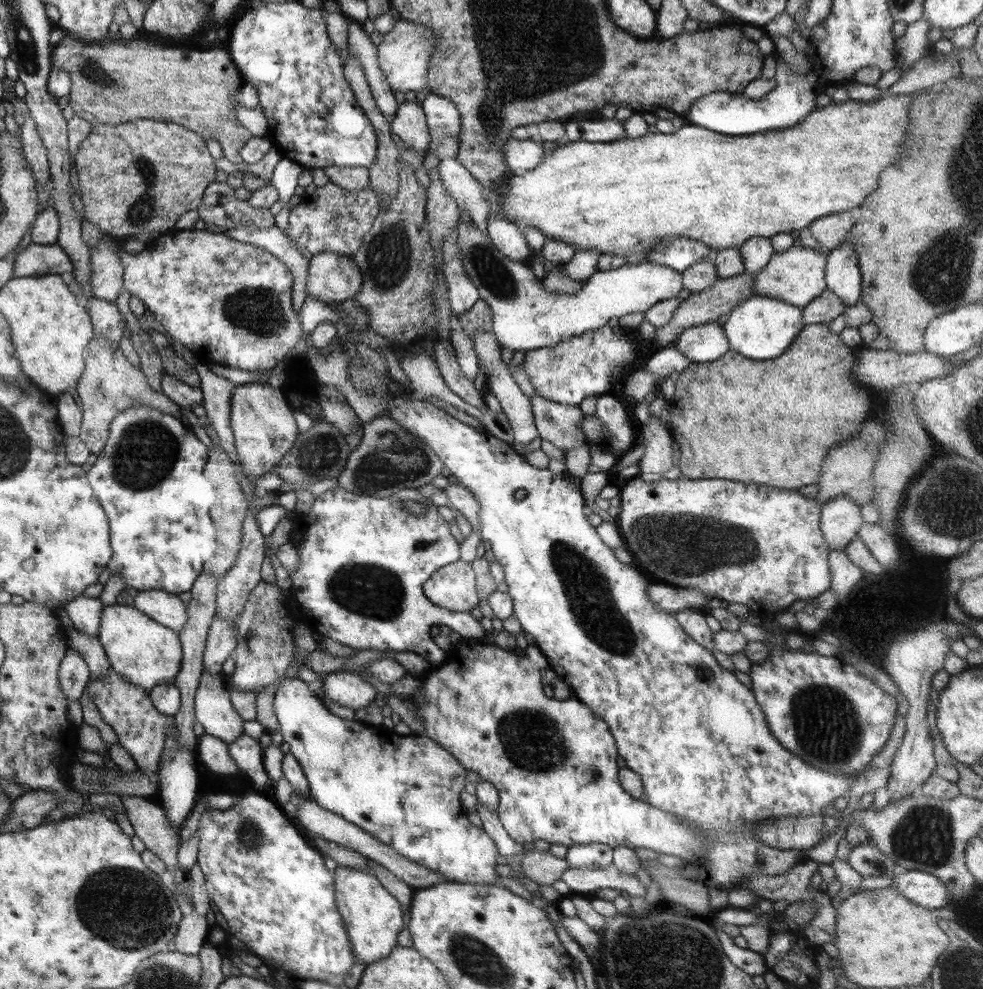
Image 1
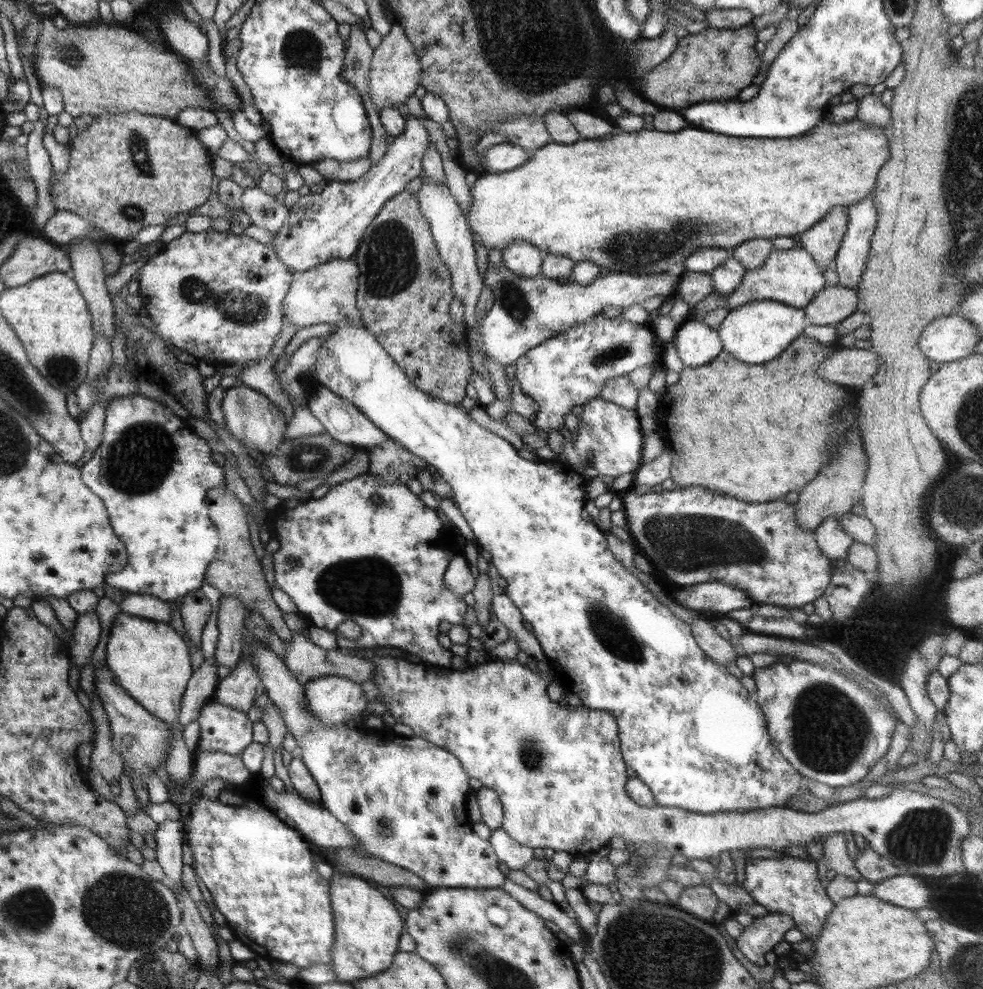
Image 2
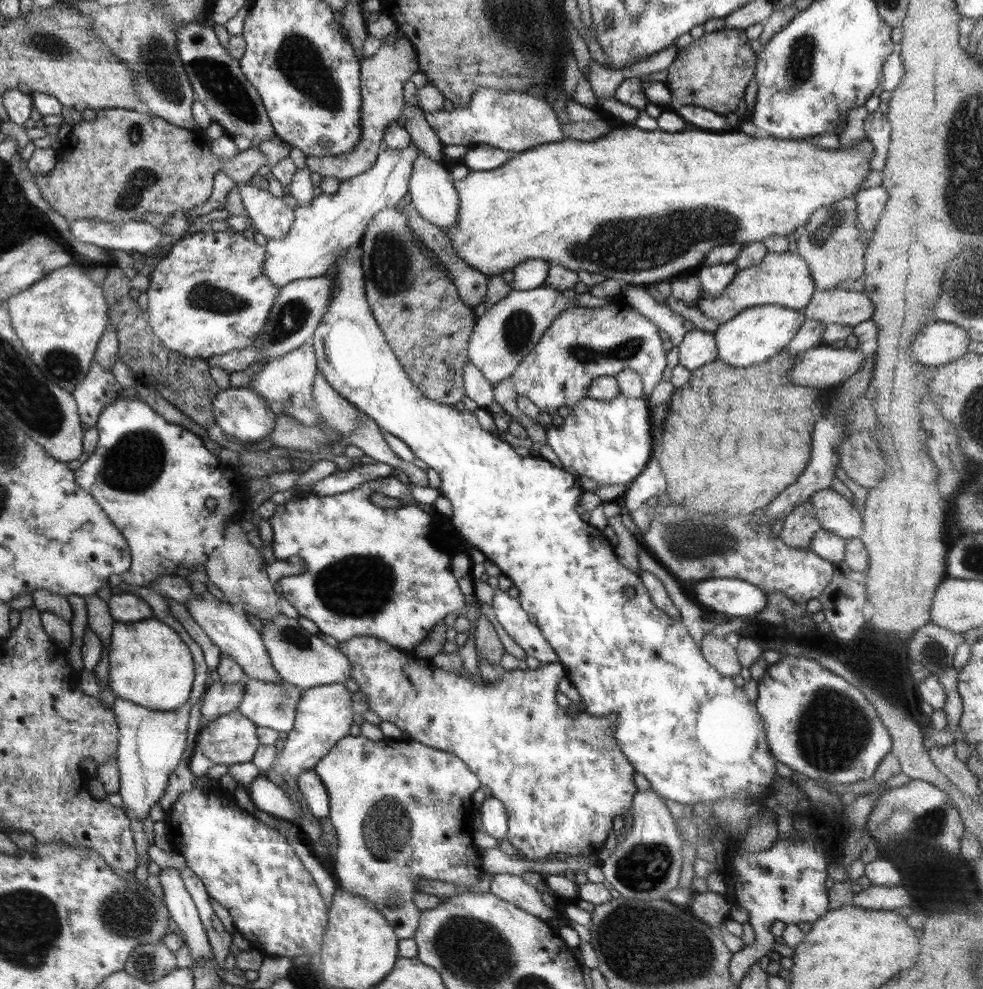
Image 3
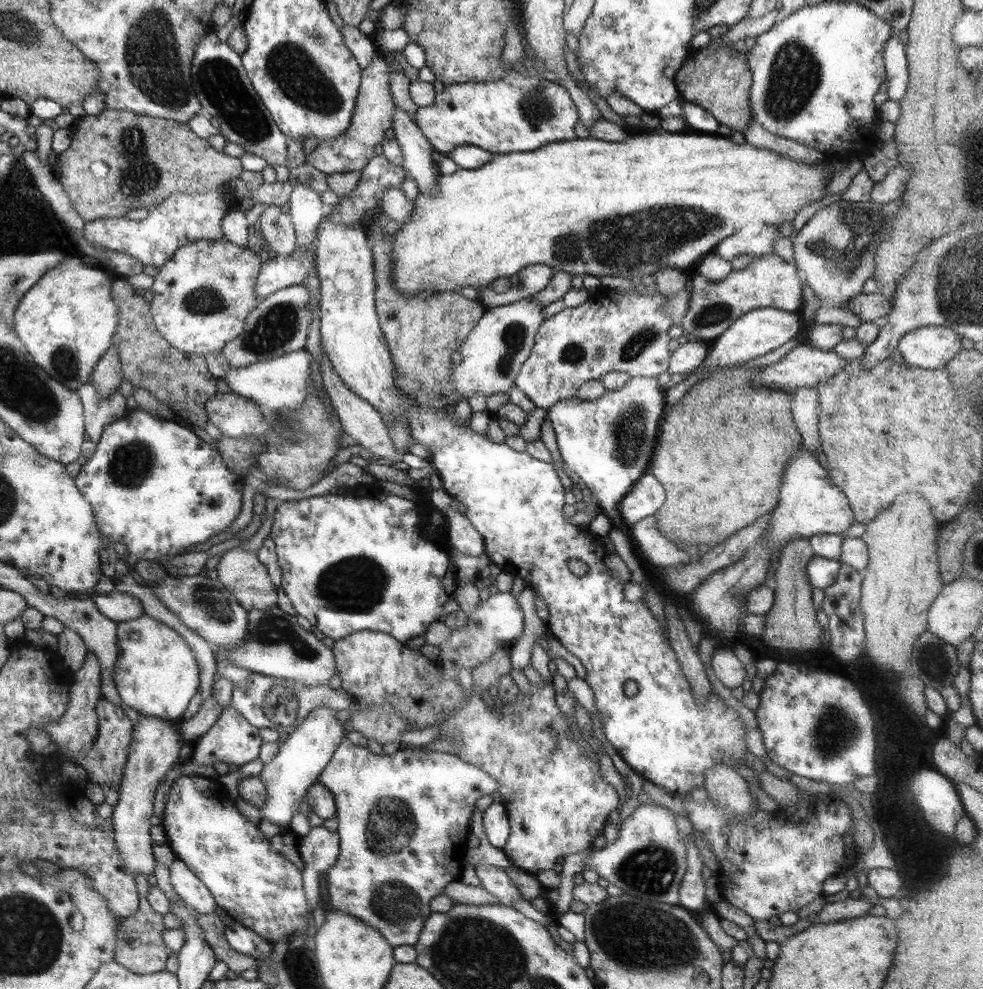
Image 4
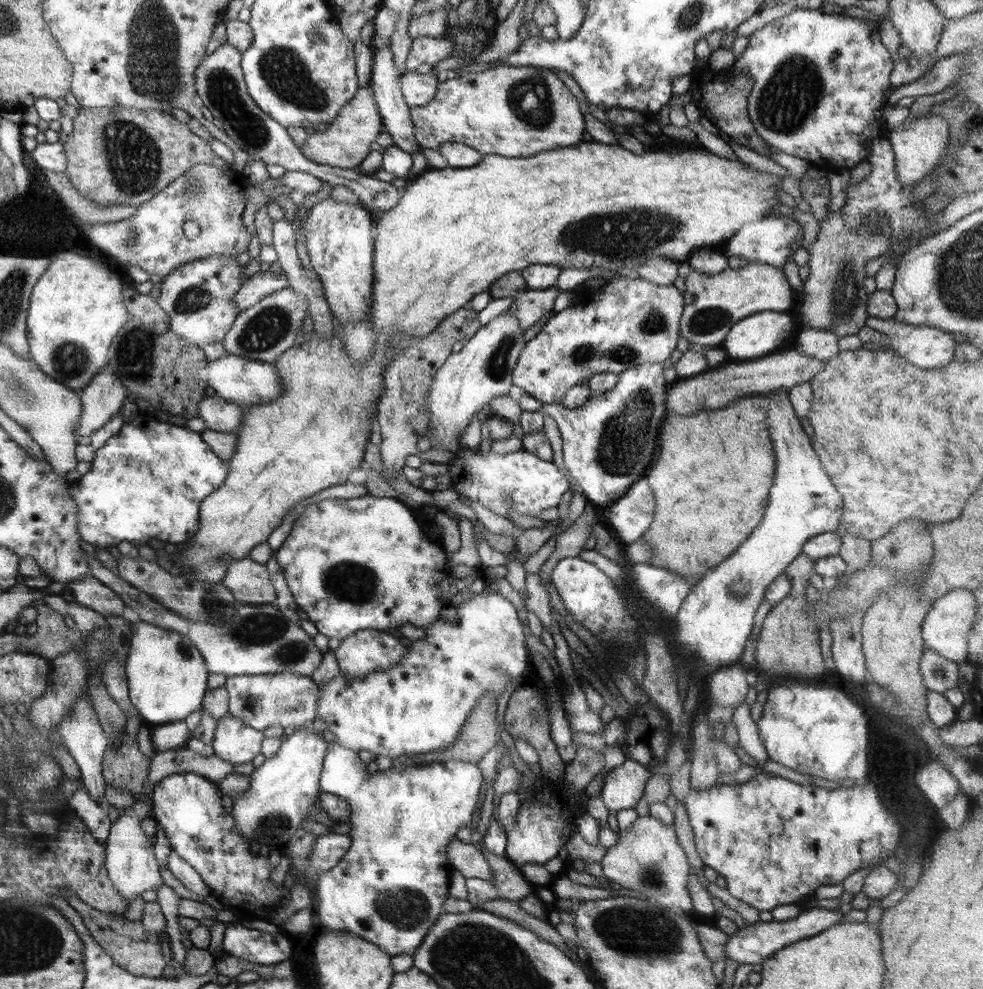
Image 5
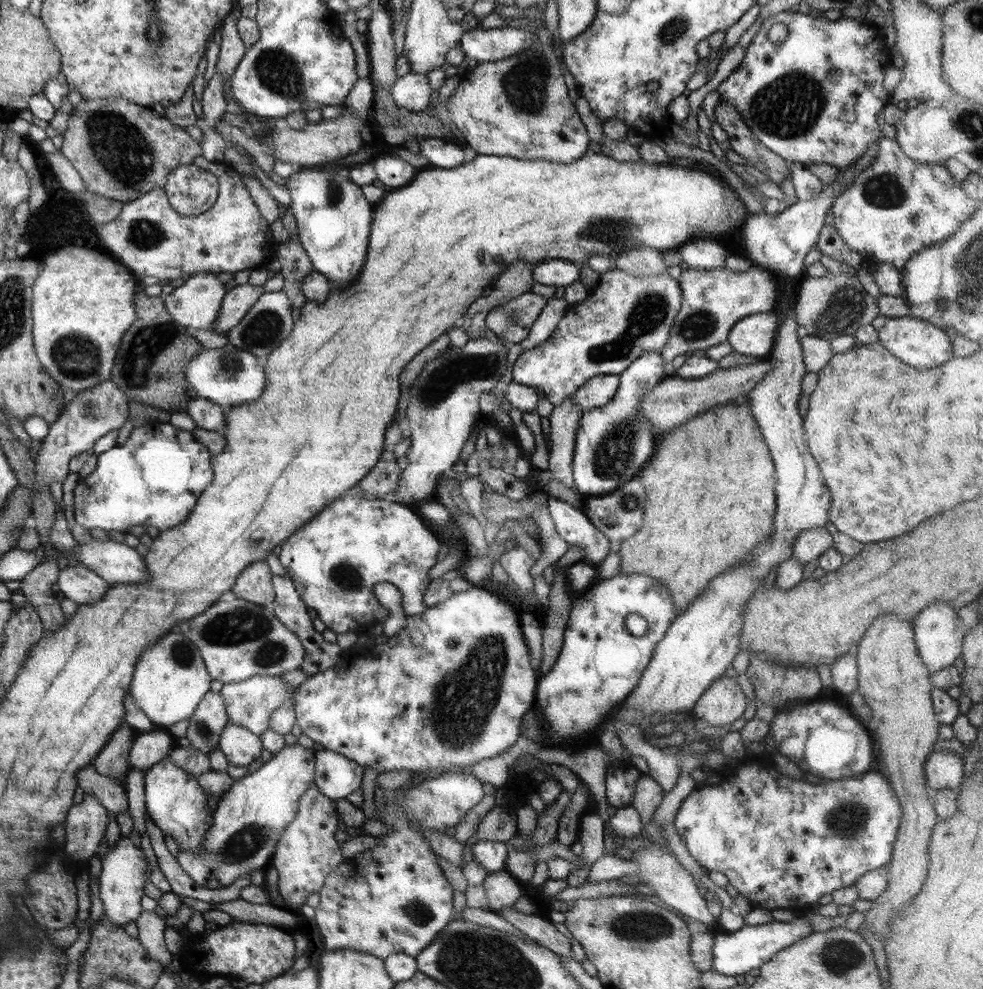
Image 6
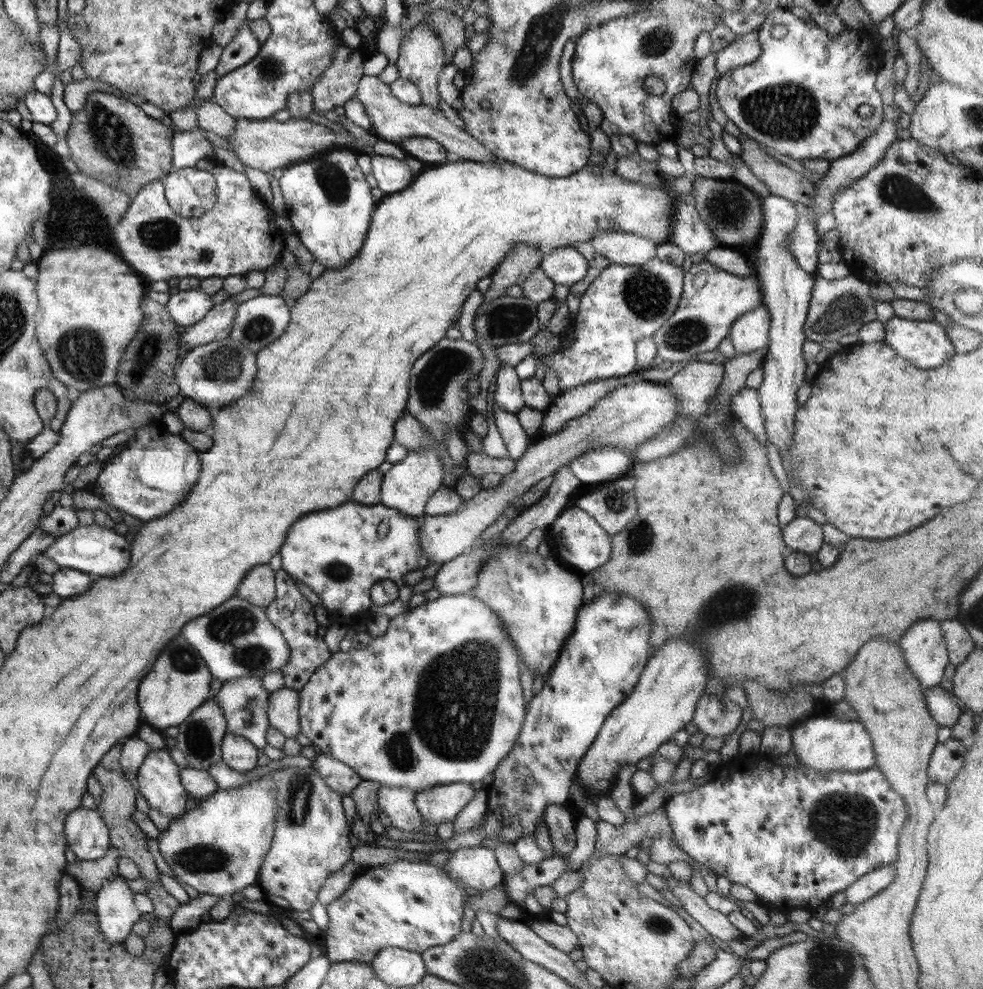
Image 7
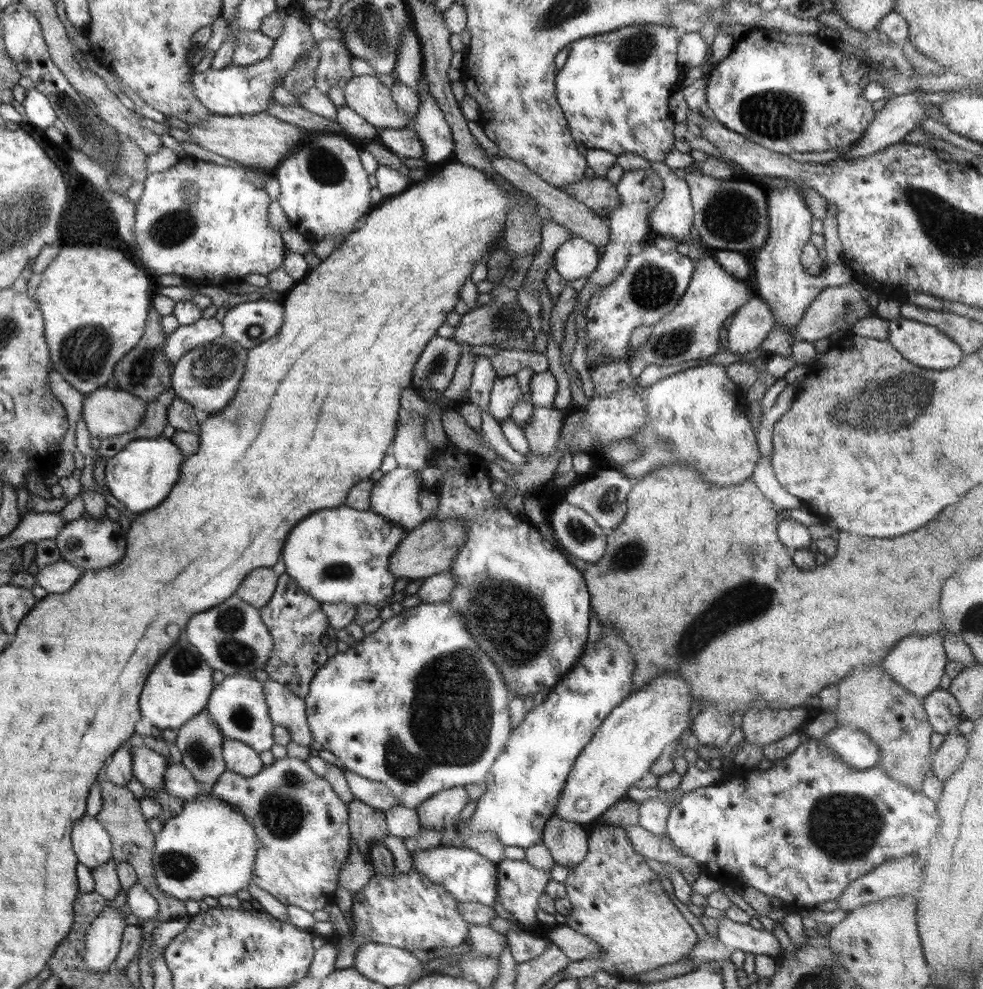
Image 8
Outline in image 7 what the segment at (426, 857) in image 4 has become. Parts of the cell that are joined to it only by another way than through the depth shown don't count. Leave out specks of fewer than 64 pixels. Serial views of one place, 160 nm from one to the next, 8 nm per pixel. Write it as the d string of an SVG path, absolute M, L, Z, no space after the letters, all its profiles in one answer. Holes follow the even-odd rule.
M324 753L316 755L311 767L332 790L343 796L349 795L362 782L354 769ZM452 783L436 785L415 794L415 805L425 823L442 824L452 823L464 807L474 798L477 790L470 783ZM398 859L370 867L325 910L330 922L322 931L326 956L333 963L369 963L380 950L395 947L410 952L450 944L459 932L464 916L464 892L450 876L430 863Z

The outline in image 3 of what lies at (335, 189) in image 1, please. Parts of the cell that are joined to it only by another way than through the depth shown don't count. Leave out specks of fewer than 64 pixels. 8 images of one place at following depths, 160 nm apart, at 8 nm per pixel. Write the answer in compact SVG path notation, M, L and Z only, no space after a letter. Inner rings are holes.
M413 142L401 149L387 148L387 151L380 151L372 168L366 172L342 181L338 190L332 194L320 194L311 200L310 205L298 205L295 209L295 219L289 228L287 235L279 239L267 239L265 275L272 283L279 287L292 282L324 276L338 260L339 256L346 254L348 248L358 247L361 244L363 234L373 216L385 208L395 207L402 204L402 198L406 196L409 189L409 180L413 171L414 161L419 154Z

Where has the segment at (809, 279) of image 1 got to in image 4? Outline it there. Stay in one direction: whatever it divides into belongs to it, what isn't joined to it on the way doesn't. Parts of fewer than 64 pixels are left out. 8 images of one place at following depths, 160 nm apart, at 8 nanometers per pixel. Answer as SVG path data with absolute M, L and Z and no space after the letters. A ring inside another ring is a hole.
M774 253L756 257L752 264L740 271L733 270L724 280L708 280L705 276L696 273L690 276L692 291L689 295L689 307L682 318L685 334L694 336L711 343L718 339L740 316L755 308L779 308L788 312L799 312L803 306L803 281L798 267L793 262L788 262Z

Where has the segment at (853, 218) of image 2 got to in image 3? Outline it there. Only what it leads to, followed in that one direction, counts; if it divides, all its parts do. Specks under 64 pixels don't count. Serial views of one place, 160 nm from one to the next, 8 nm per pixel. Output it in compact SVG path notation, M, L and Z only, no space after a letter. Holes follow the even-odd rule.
M882 185L860 189L854 200L857 202L857 227L861 234L869 234L876 228L882 216L889 192Z

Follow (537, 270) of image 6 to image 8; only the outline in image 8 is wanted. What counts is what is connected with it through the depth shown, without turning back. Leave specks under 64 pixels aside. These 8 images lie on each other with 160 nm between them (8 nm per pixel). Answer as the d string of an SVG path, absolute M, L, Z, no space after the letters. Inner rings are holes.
M576 234L570 236L553 256L556 272L568 282L588 277L596 270L599 260L597 246Z

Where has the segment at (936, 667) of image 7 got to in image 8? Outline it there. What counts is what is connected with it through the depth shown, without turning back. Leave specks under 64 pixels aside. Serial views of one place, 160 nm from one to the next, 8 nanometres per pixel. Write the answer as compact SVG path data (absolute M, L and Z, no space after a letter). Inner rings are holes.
M941 632L927 635L907 636L900 640L898 644L883 658L880 665L883 671L891 676L896 683L903 686L906 691L911 692L915 697L923 699L934 690L940 688L942 676L945 673L945 666L949 663L946 656Z

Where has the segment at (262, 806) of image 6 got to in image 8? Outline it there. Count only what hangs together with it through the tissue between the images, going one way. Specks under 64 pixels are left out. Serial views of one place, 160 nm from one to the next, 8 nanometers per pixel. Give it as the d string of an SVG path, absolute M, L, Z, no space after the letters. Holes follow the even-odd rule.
M200 797L200 800L191 800L184 803L180 814L164 823L163 830L155 836L154 880L166 894L184 902L188 900L202 900L205 896L234 894L238 890L247 890L252 883L254 860L258 852L258 836L250 823L235 808L230 808L224 800L213 797Z

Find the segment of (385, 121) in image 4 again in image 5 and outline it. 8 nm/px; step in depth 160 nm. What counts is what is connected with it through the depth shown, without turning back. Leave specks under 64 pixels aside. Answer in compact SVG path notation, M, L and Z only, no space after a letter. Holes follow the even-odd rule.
M370 84L359 87L354 98L347 102L334 123L319 129L312 130L306 137L305 143L300 146L302 154L312 162L352 170L357 164L368 159L370 144L376 142L378 134L383 132L383 123L375 101L374 91Z

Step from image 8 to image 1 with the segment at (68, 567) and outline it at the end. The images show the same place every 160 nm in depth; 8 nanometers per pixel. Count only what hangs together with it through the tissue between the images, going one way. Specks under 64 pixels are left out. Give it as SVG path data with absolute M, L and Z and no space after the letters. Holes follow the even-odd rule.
M160 589L139 591L134 597L134 608L146 613L146 616L179 633L188 622L188 606L178 595Z

